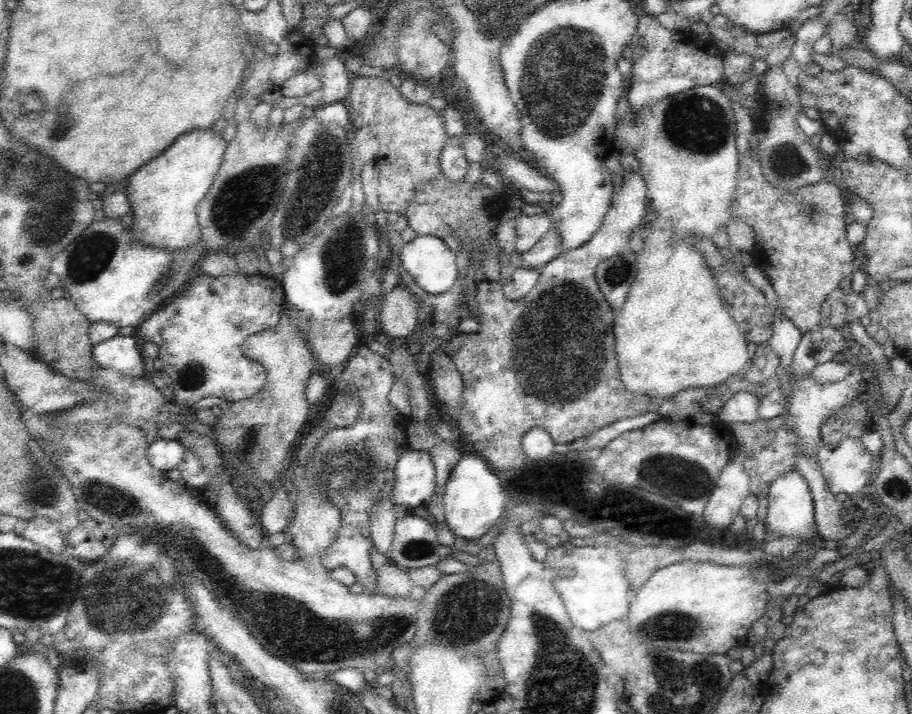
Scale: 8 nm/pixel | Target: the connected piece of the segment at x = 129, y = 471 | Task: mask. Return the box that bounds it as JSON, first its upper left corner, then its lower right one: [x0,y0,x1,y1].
[22,408,423,678]

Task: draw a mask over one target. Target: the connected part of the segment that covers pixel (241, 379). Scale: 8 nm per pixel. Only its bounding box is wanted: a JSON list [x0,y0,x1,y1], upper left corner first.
[138,271,286,406]

